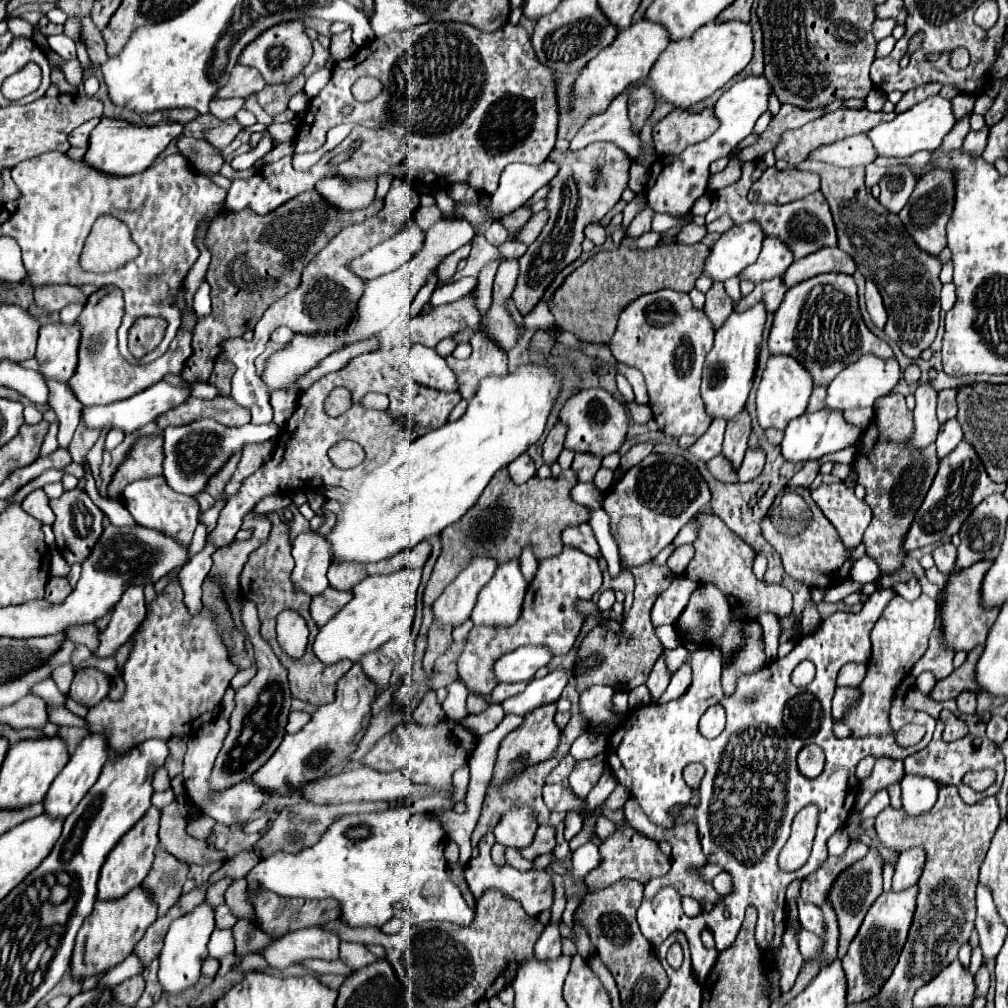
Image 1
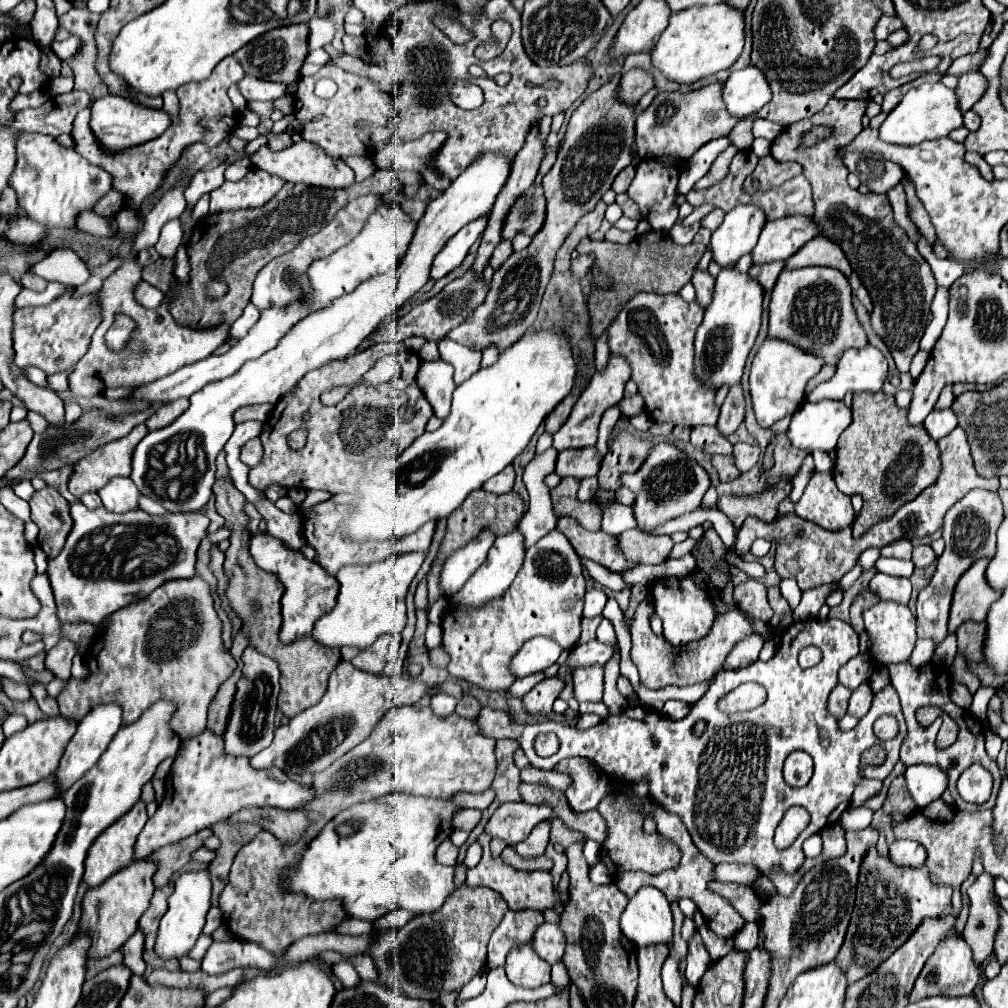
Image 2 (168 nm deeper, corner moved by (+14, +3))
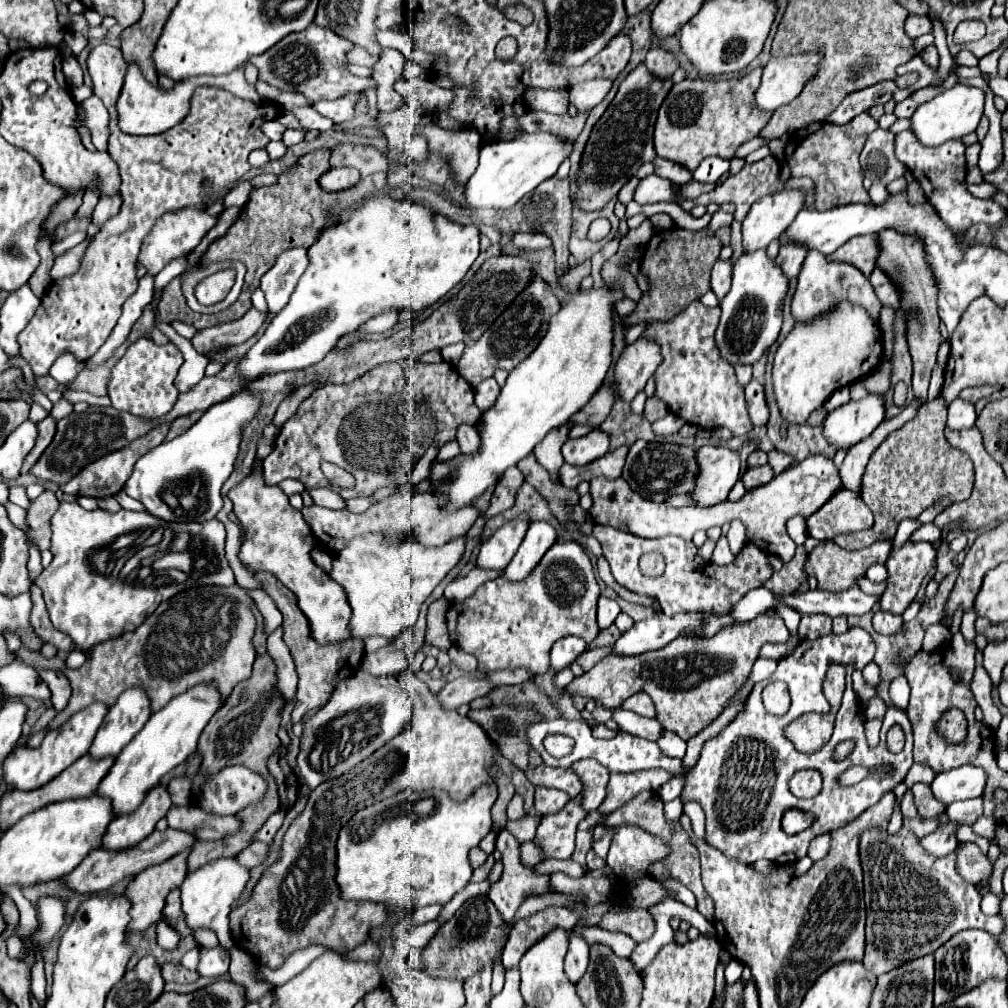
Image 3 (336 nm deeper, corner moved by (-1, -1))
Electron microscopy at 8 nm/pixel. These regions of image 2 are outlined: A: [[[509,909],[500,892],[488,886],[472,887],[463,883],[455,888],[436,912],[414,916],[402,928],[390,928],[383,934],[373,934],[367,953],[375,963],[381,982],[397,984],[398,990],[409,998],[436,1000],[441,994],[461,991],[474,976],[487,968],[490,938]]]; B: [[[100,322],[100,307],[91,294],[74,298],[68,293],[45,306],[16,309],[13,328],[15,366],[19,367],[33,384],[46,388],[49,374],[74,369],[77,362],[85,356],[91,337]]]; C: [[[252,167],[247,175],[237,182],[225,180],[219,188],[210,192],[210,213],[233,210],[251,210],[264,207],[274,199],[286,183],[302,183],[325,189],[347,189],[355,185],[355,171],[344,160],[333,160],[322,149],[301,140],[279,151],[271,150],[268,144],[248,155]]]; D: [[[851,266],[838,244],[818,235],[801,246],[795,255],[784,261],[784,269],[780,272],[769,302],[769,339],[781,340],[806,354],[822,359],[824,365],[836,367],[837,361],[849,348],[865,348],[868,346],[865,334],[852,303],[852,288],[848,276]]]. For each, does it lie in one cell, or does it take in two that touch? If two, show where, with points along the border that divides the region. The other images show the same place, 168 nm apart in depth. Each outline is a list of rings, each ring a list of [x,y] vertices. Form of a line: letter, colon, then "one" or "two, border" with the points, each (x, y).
A: one
B: two, border (21, 369), (26, 365), (33, 365), (39, 367), (47, 375)
C: two, border (252, 167), (261, 167), (266, 171), (278, 174), (286, 182)
D: two, border (784, 269), (825, 265), (838, 269), (847, 277)

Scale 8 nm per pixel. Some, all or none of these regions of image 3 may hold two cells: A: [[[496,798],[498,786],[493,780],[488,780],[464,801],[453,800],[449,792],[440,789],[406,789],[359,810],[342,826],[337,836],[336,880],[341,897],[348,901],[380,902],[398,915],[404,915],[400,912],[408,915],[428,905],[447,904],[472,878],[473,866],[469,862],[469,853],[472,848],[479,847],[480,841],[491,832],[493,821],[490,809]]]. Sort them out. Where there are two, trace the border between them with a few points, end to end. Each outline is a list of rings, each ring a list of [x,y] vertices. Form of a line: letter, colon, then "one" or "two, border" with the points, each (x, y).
A: one

